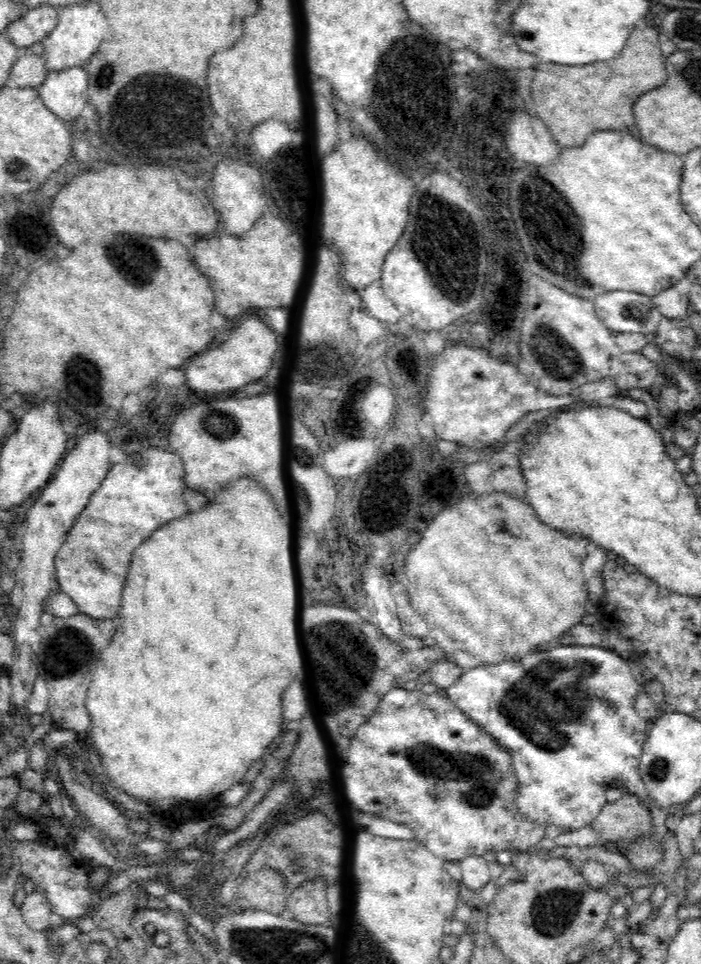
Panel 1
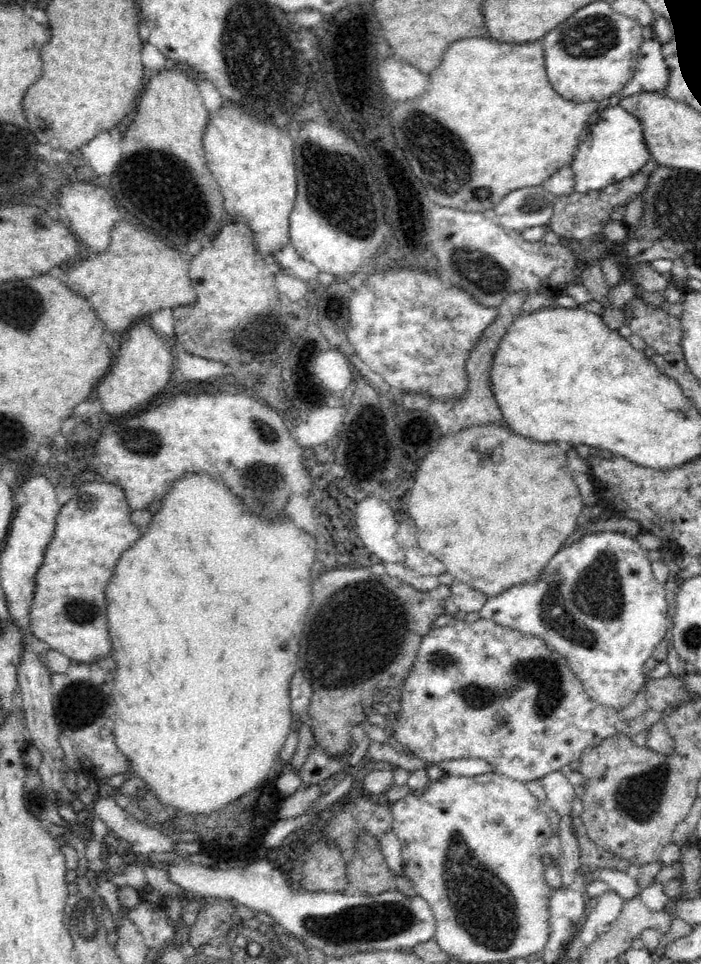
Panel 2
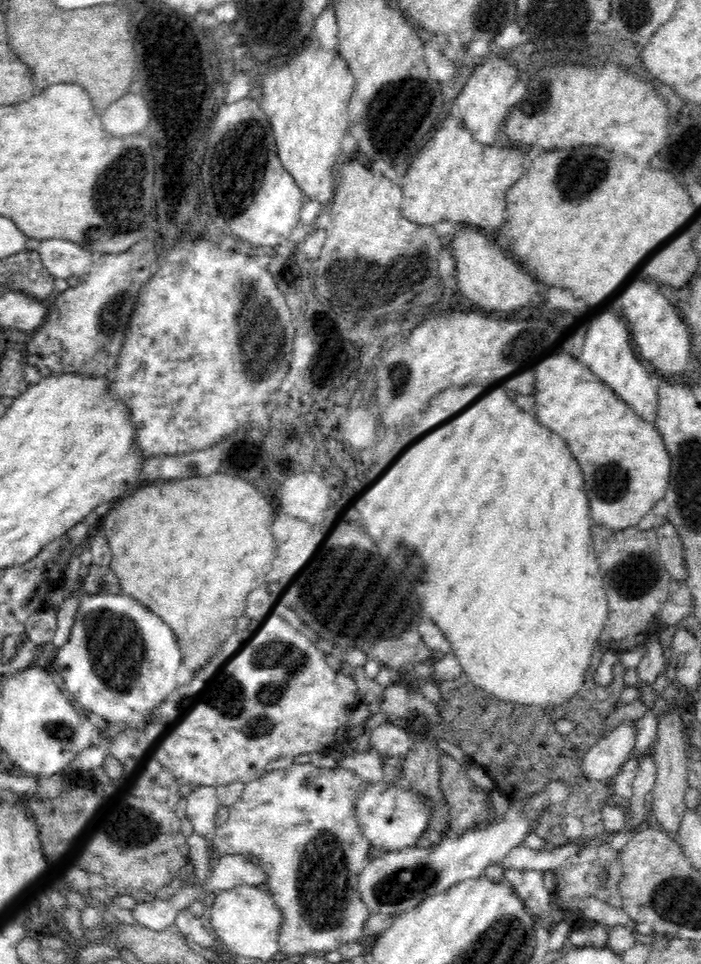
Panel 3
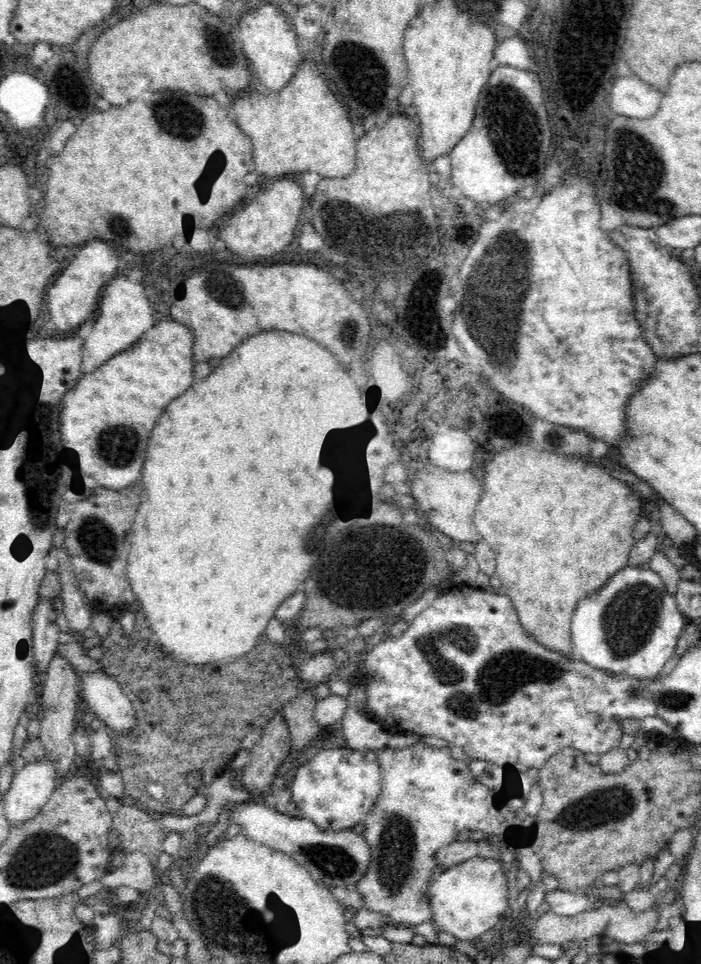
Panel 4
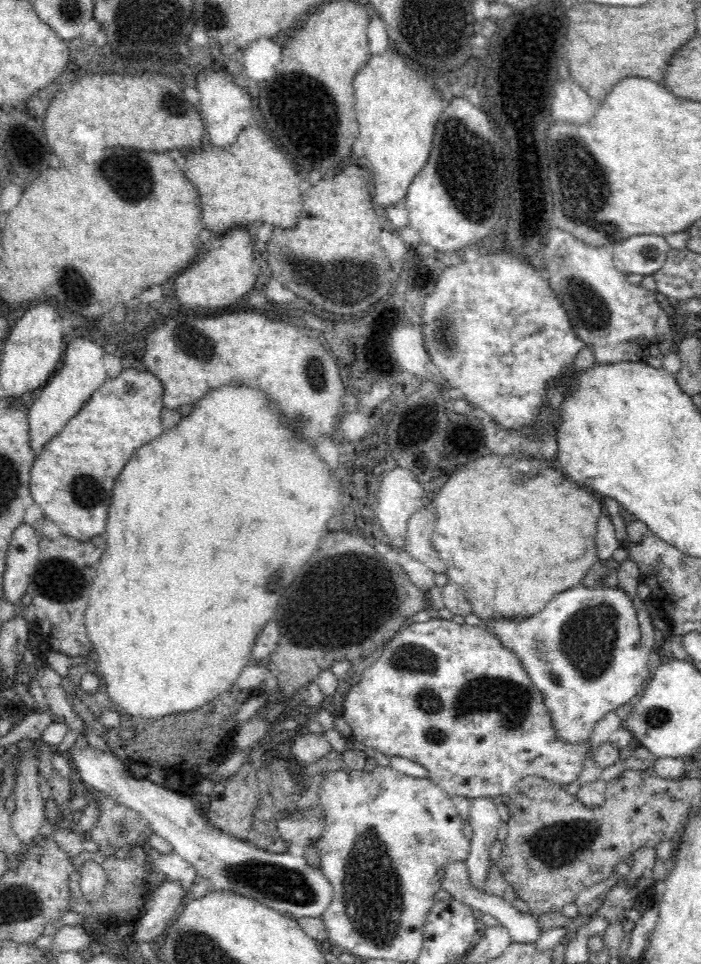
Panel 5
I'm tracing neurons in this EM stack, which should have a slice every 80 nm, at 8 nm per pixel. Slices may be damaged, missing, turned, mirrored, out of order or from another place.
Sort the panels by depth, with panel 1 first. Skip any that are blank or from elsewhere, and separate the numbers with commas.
1, 2, 5, 3, 4

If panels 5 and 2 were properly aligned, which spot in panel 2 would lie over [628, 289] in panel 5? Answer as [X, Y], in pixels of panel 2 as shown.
[524, 246]

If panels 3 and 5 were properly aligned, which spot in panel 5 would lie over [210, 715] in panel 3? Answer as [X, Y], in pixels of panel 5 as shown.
[479, 726]

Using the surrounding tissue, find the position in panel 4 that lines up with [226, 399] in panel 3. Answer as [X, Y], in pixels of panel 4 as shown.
[526, 363]

